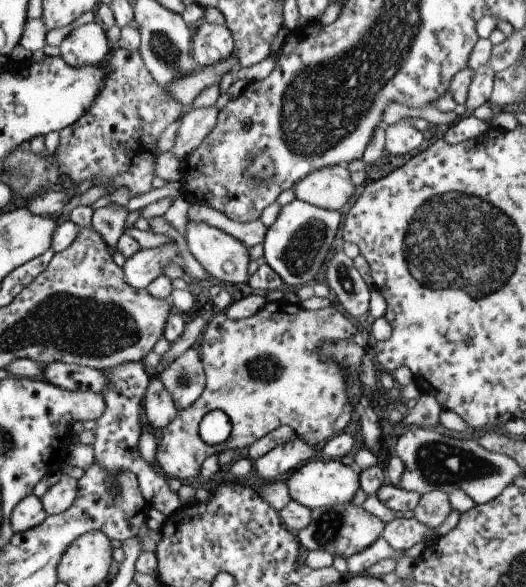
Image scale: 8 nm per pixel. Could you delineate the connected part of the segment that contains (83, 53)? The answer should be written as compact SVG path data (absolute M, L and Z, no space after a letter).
M92 21L74 28L57 48L70 67L96 67L106 64L113 46L104 29Z

